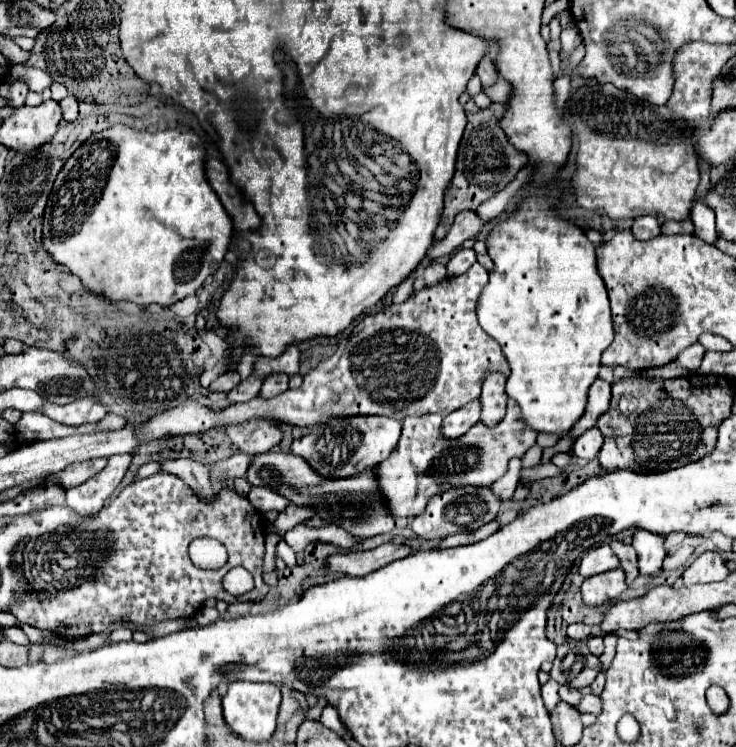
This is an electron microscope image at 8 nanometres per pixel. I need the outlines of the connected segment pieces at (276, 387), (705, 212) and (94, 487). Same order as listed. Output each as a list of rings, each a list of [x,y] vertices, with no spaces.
[[[269,375],[265,381],[263,381],[262,388],[259,396],[265,399],[269,399],[273,396],[287,391],[287,375]]]
[[[695,201],[693,211],[691,211],[691,221],[695,225],[695,235],[705,243],[715,245],[715,241],[717,241],[715,213],[707,205],[703,205],[701,201]]]
[[[129,453],[113,455],[109,459],[109,465],[101,473],[97,473],[97,477],[67,491],[67,507],[83,517],[99,513],[107,505],[107,499],[113,495],[121,479],[125,477],[129,463],[131,463]]]

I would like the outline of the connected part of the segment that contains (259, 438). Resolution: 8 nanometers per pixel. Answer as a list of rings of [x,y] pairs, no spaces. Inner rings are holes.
[[[249,419],[237,425],[227,425],[225,433],[233,445],[247,455],[271,451],[283,439],[283,433],[277,427],[275,419]]]

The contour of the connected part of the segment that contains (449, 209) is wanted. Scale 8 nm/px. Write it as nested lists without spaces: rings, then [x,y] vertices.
[[[463,93],[459,97],[459,101],[467,113],[467,129],[465,129],[465,135],[459,145],[453,181],[451,181],[449,189],[445,191],[445,211],[443,211],[439,227],[435,229],[435,239],[443,239],[447,235],[457,213],[477,209],[483,201],[487,201],[489,197],[493,197],[501,189],[505,189],[515,179],[519,169],[523,169],[523,165],[527,163],[527,155],[519,153],[507,141],[503,129],[499,127],[499,119],[505,113],[505,105],[491,103],[487,109],[479,109],[467,93]]]

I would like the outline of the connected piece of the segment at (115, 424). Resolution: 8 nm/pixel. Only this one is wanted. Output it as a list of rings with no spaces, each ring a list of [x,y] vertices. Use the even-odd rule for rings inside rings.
[[[107,413],[99,423],[97,423],[99,429],[123,429],[125,427],[125,419],[119,417],[119,415],[113,415],[113,413]]]

